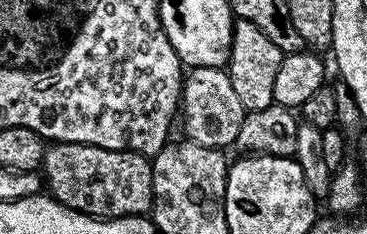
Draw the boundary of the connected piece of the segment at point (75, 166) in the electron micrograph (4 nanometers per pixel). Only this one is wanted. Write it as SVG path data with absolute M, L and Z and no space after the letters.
M57 141L43 150L41 177L49 188L50 196L65 207L81 211L90 217L142 217L150 214L153 203L153 171L151 161L132 149L106 149L85 143Z

